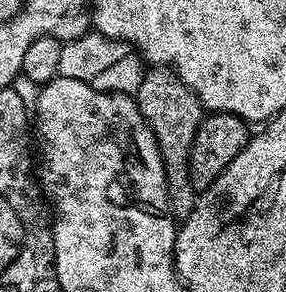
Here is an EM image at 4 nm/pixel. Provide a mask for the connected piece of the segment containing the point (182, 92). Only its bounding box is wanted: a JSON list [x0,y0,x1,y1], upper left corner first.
[136,68,204,220]

